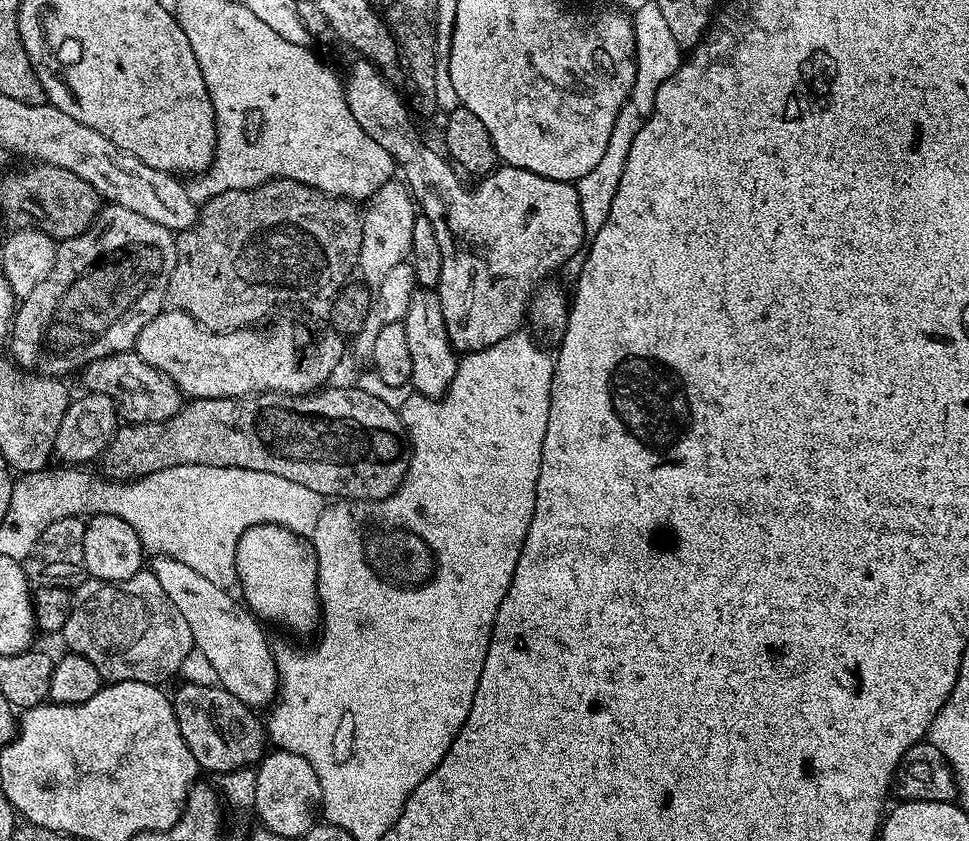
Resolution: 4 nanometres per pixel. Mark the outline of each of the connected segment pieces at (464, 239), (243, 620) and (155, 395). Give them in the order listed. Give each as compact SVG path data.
M366 59L357 61L348 72L348 80L346 76L343 81L344 97L350 106L350 114L354 114L354 122L358 122L378 146L392 155L393 165L399 171L400 168L404 171L403 179L413 200L434 226L434 235L442 250L438 295L452 347L460 354L486 350L494 346L494 342L502 342L502 338L510 338L525 327L528 305L536 289L551 277L548 276L551 272L558 271L576 251L579 253L585 247L582 206L578 198L580 189L567 180L542 178L542 174L507 166L497 167L495 172L477 179L476 188L460 184L457 169L443 155L440 157L434 149L424 145L419 130L412 125L413 113L405 97L403 100L396 93L395 86L384 77L387 75Z
M161 555L153 560L156 561L153 564L151 561L150 571L158 578L162 590L166 590L166 598L170 598L182 618L190 622L195 651L210 662L215 679L220 679L217 680L219 687L253 710L260 710L263 704L271 705L280 691L280 675L273 645L268 645L268 636L259 628L257 617L237 597L236 601L229 589L214 586L214 582L202 578L198 570L190 570L186 562Z
M134 350L115 352L113 356L103 356L90 362L82 369L85 389L108 396L116 404L121 421L130 424L153 424L162 422L182 407L182 393L176 383L166 374L154 370Z

